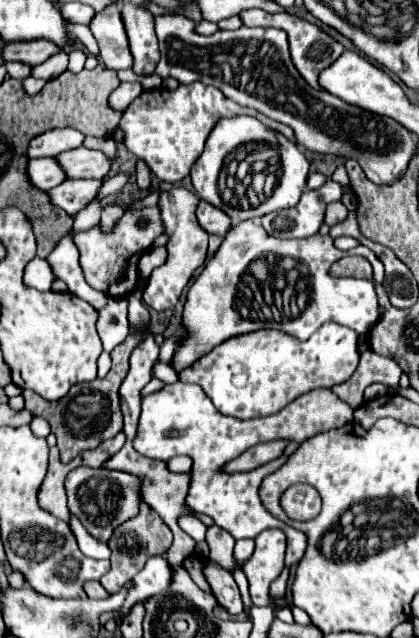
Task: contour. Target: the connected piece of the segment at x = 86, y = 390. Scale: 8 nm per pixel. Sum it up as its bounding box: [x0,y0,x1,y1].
[22,336,140,462]

